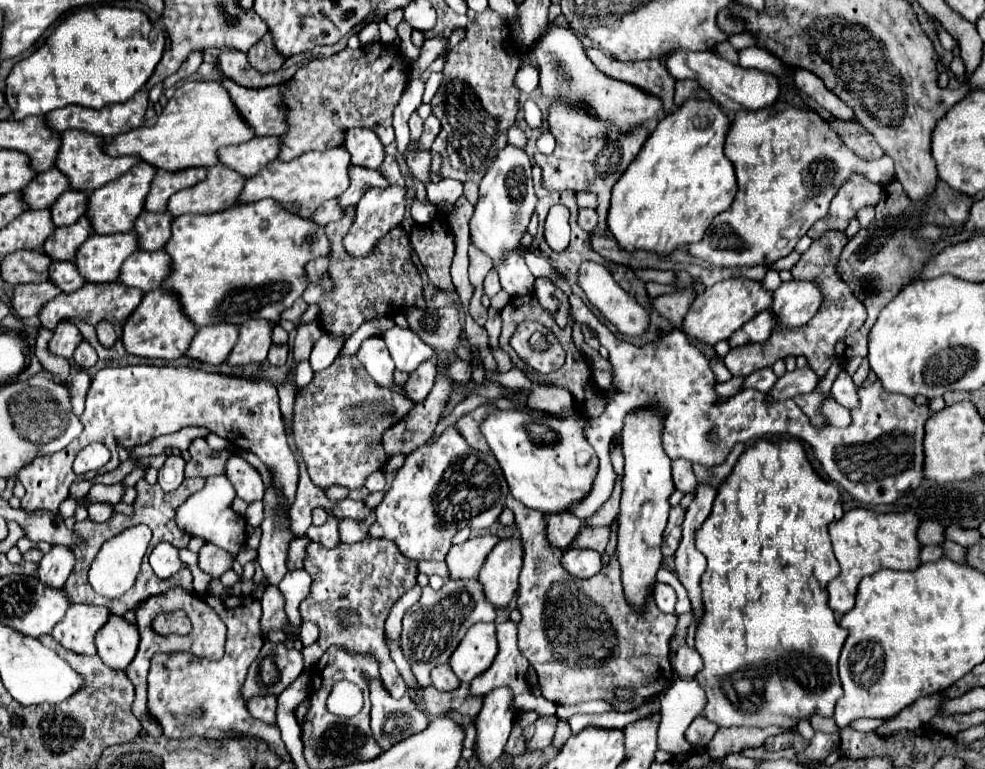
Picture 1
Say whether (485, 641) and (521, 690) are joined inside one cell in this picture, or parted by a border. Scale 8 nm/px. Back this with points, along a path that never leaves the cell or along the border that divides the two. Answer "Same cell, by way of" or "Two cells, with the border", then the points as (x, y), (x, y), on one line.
Two cells, with the border (470, 684), (475, 677), (480, 676), (481, 673), (489, 669), (497, 656), (496, 625)

